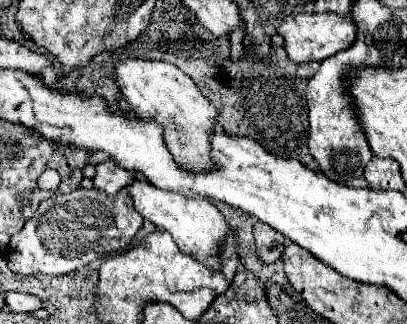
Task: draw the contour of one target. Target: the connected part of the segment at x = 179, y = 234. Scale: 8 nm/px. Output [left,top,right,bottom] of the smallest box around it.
[126,180,228,268]

